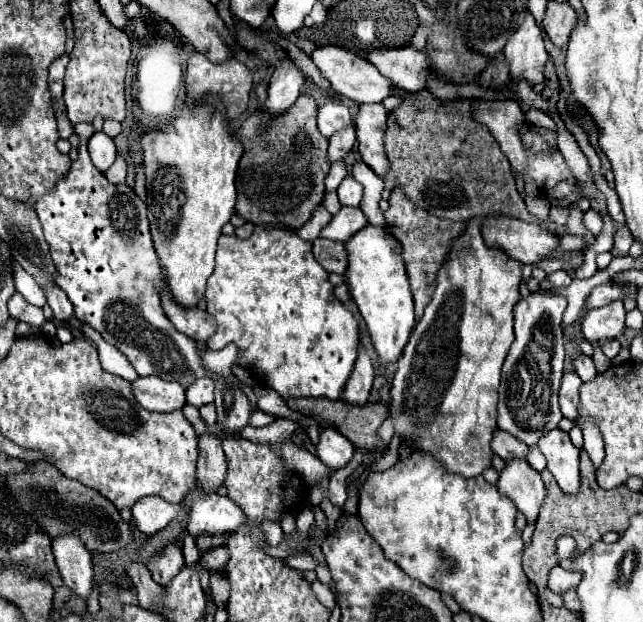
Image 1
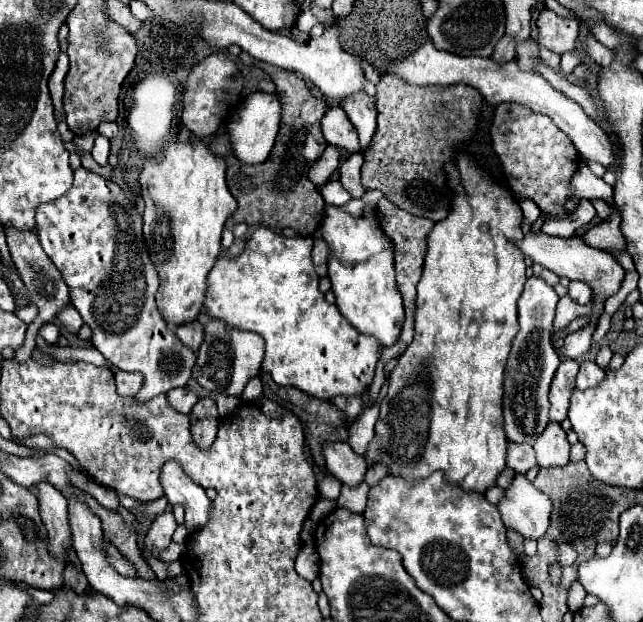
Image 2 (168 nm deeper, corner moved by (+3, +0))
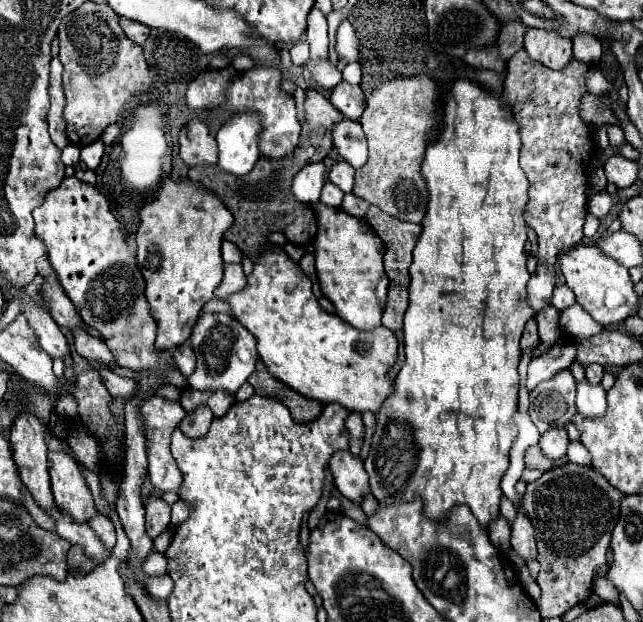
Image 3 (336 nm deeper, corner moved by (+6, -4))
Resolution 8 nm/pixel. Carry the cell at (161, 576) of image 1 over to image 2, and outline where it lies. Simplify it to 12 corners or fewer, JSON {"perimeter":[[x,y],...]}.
{"perimeter":[[173,510],[157,516],[145,536],[145,550],[159,552],[173,542]]}

